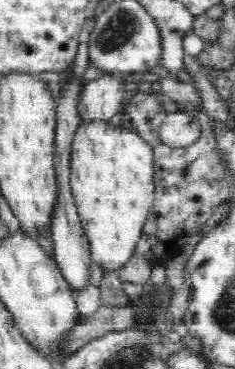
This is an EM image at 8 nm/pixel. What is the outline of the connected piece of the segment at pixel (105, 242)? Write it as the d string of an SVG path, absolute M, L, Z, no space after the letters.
M87 119L81 121L72 141L70 186L83 233L90 245L90 257L104 272L117 272L134 255L136 241L140 238L144 221L152 209L154 199L154 151L150 143L135 130L113 127L107 121Z

